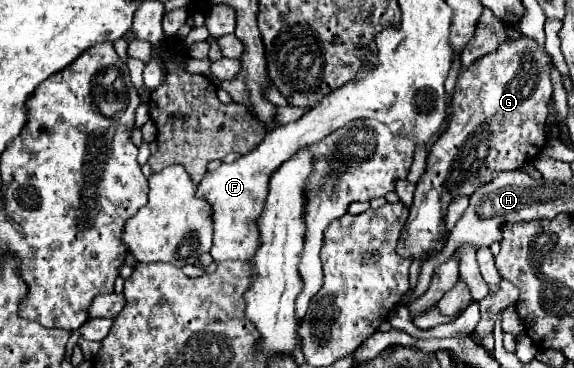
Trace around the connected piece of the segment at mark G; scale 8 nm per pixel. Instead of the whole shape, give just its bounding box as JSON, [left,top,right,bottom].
[396,38,552,258]

